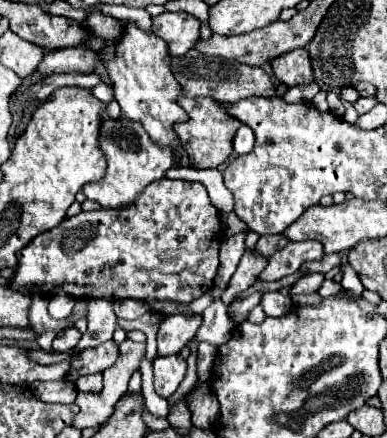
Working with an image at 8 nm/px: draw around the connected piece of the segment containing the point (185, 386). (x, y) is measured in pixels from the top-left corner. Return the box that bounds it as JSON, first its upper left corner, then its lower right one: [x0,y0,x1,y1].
[168,343,198,406]

